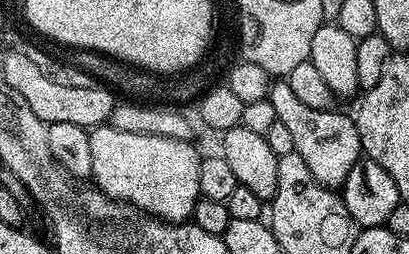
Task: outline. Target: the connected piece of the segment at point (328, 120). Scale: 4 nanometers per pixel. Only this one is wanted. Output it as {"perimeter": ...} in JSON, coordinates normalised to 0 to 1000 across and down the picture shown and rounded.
{"perimeter":[[[677,315],[660,335],[655,394],[672,425],[677,476],[711,516],[716,602],[741,614],[741,646],[760,661],[760,693],[792,732],[841,736],[851,681],[888,622],[870,476],[856,453],[851,465],[844,449],[824,449],[822,429],[782,433],[741,409],[721,362],[711,362],[711,331],[702,315]]]}

